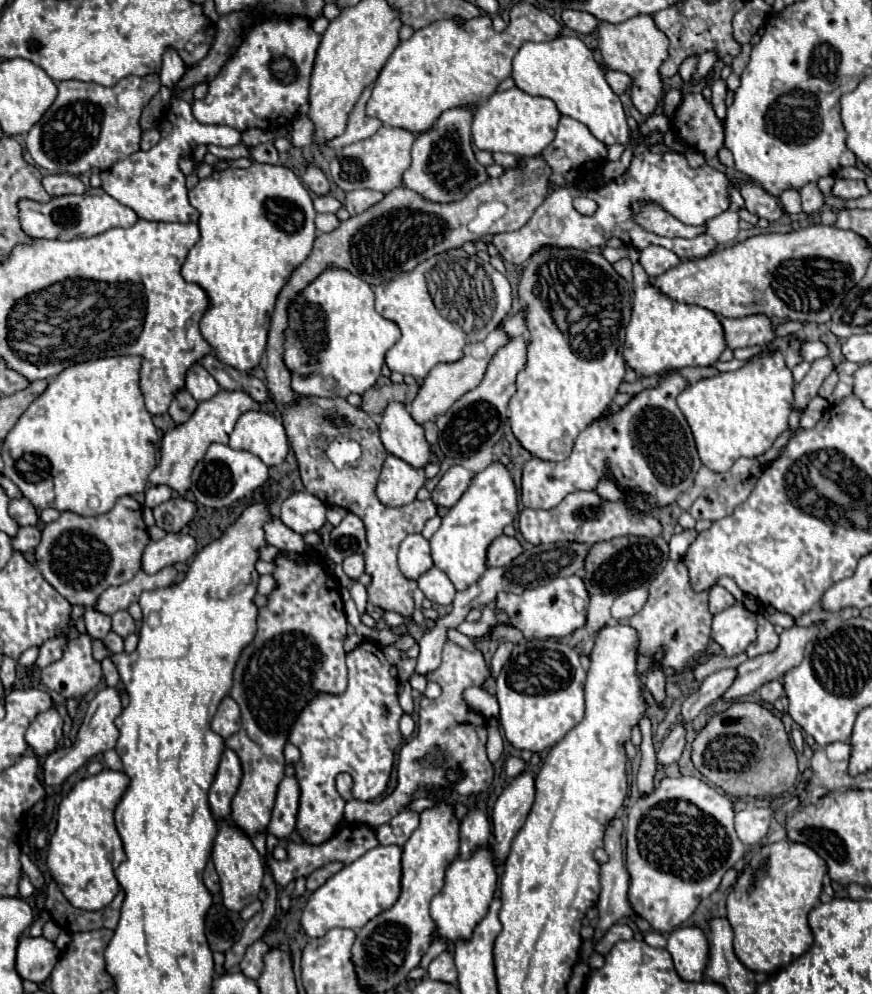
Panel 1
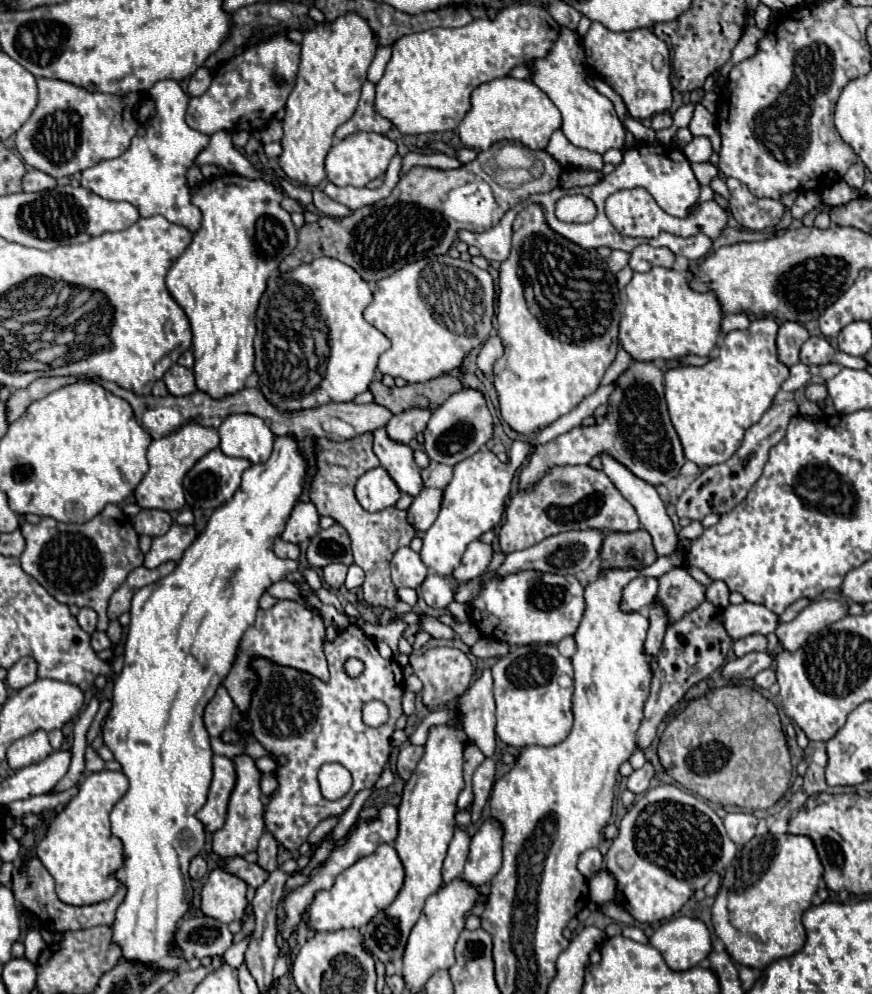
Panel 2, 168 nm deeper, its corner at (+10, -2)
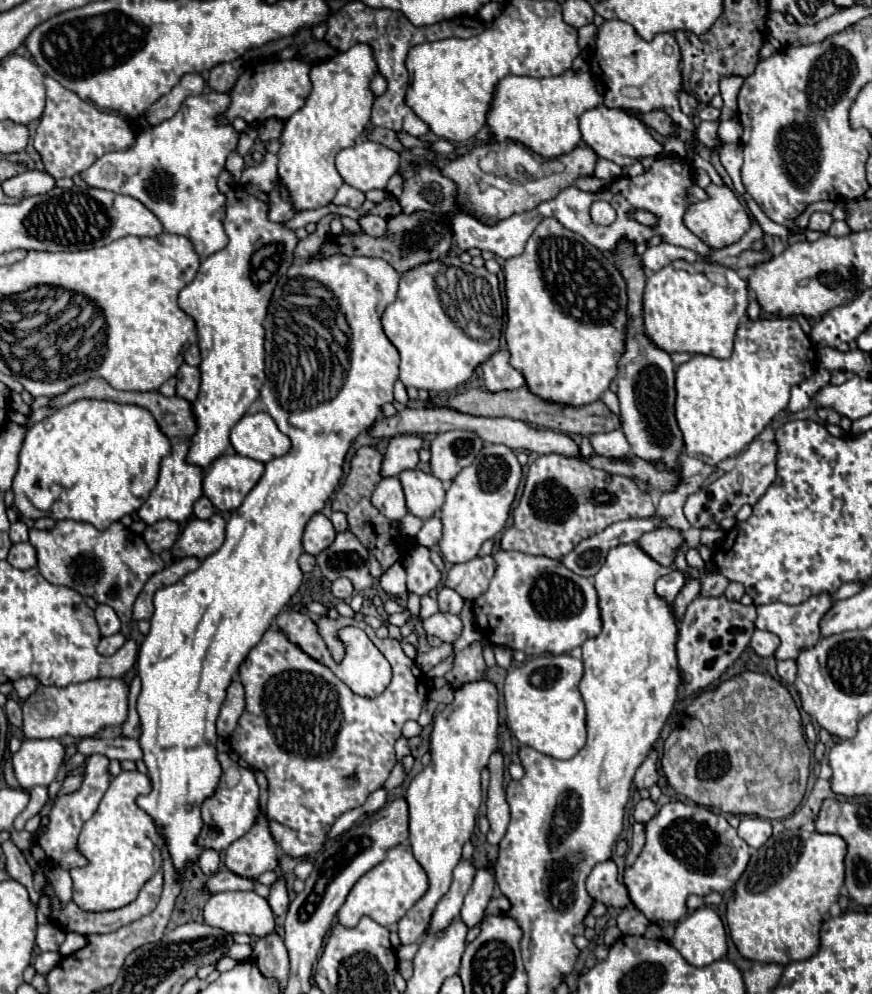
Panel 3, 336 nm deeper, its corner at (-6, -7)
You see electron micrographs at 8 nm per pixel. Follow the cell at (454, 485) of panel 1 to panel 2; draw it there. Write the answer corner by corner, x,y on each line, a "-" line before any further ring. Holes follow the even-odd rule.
424,488
418,498
414,498
412,506
408,508
408,522
412,522
414,530
426,532
438,512
440,512
440,502
442,502
442,490
440,488

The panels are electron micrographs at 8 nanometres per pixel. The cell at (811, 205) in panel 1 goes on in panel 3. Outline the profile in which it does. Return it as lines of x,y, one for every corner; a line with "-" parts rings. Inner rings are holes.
818,211
818,213
814,213
812,217
810,217
810,223
808,223
808,229
816,229
816,231
822,231
822,233
826,233
828,231
828,227
832,225
832,215
830,213
824,213
824,211

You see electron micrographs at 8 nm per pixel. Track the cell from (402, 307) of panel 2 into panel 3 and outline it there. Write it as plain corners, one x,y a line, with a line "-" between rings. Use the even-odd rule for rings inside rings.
448,255
440,261
424,263
424,267
416,267
416,271
408,271
408,275
400,277
396,301
388,305
382,315
384,333
400,353
400,381
406,387
426,391
450,391
468,381
474,369
498,349
502,315
498,277
488,273
486,267
478,269
462,263
456,255

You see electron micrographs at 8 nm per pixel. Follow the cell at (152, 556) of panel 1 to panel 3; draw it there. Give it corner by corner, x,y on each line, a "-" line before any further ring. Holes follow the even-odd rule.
212,515
210,519
202,521
192,517
186,527
182,529
180,539
172,545
172,557
184,559
184,557
198,557
206,559
214,551
220,549
224,543
224,519
220,515

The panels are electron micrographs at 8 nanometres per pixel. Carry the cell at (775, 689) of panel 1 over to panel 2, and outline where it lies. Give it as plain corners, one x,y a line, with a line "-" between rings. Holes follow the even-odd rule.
766,668
762,670
760,674
754,676
754,682
760,686
760,688
770,688
774,682
776,682
776,672
772,668

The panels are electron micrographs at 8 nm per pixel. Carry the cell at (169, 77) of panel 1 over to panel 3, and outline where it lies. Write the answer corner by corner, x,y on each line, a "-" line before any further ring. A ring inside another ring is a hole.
204,93
196,97
184,99
182,107
172,119
166,119
164,123
150,127
148,131
142,131
134,143
132,149
128,151
114,151
104,157
100,157
88,171
82,171
80,177
90,185
98,189
106,189
112,193
122,193
138,199
144,203
162,223
164,231
176,233
176,235
186,235
194,247
196,253
204,259
220,249
226,247
228,237
224,233
222,221
224,221
224,195
216,187
216,179
224,169
226,157
230,151
236,149
238,143
238,133
234,131
232,125
220,127
216,125
216,115
226,111
230,99
226,93

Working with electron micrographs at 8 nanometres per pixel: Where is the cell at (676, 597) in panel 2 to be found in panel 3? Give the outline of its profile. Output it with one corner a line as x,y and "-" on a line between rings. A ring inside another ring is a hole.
710,573
710,575
704,575
702,577
702,589
700,589
700,595
702,597
718,597
718,595
724,595
724,589
728,587
728,579
724,579
724,575
720,573

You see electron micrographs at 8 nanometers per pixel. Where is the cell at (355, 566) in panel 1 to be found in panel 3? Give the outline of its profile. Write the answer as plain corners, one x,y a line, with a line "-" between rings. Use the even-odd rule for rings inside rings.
340,577
340,579
336,579
332,583
332,593
338,599
350,599
352,593
354,593
354,585
352,585
352,581
348,577

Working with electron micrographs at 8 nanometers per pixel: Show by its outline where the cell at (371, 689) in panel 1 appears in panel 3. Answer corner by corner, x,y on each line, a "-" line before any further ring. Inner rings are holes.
322,617
320,621
316,621
316,625
320,627
320,635
324,637
328,649
334,653
334,659
338,661
340,661
340,653
344,653
344,647
340,647
342,643
338,631
350,625
360,627
392,665
392,683
384,689
382,695
374,699
360,697
338,677
334,677
334,673
328,667
304,655
294,643
286,639
284,633
276,629
268,629
262,641
248,653
248,657
240,665
238,675
246,689
246,711
238,721
238,733
234,729
228,741
232,749
240,755
240,759
250,763
252,767
258,767
268,777
270,787
268,787
266,813
270,821
290,827
296,833
298,851
292,853
294,857
302,857
318,851
324,845
326,833
330,831
334,821
342,813
364,805
368,795
384,785
392,767
396,765
394,743
396,739
402,737
402,725
408,719
414,721
418,719
428,695
426,677
416,673
420,669
412,659
408,659
402,653
400,641
390,637
380,639
376,637
376,631
370,625
356,621
352,617
338,617
336,621
330,617
-
352,773
356,775
356,779
350,779

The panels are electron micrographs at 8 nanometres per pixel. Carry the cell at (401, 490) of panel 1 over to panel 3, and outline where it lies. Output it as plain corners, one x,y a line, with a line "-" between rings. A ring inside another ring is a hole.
384,477
372,493
372,505
388,519
402,519
408,513
408,507
400,479

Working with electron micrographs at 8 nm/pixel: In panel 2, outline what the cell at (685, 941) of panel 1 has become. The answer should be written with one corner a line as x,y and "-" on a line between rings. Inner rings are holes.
676,916
650,936
650,944
660,950
672,970
688,970
698,966
712,950
710,932
702,920

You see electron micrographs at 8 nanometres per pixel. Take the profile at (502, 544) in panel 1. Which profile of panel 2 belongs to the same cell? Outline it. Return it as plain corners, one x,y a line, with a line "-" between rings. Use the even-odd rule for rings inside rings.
474,540
468,544
464,556
462,556
462,562
460,566
452,572
452,580
454,580
454,590
456,586
460,586
460,582
472,582
476,578
480,578
488,564
492,560
492,546
490,544
484,544
480,540

